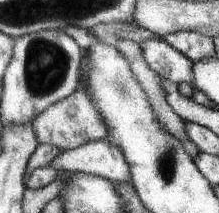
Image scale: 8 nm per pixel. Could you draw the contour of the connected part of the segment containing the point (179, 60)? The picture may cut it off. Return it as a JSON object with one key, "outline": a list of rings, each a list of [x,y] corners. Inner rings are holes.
{"outline":[[[154,37],[137,43],[143,51],[143,57],[149,67],[163,79],[169,79],[173,83],[189,83],[195,86],[193,79],[193,61],[183,55],[177,48],[169,45],[165,40]]]}

